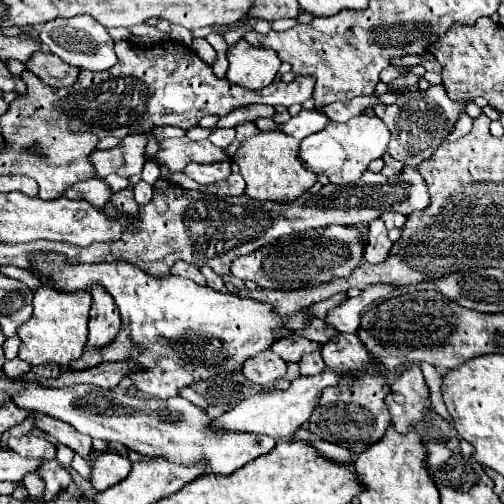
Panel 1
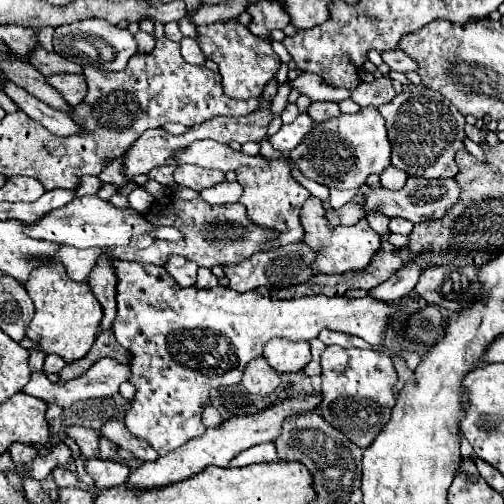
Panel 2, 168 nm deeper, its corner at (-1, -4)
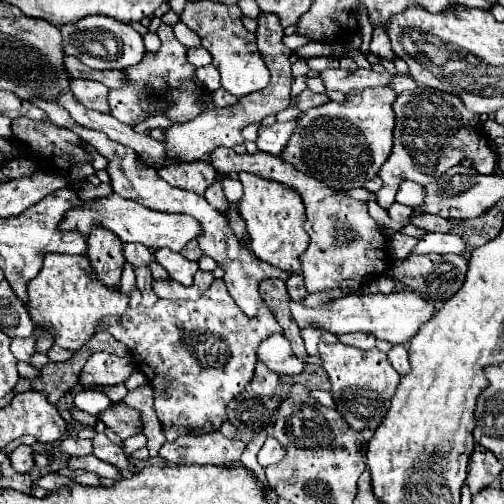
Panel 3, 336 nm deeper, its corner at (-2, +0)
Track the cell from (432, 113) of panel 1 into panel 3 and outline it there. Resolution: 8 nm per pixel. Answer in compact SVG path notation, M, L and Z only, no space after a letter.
M420 86L412 92L402 92L394 102L394 112L394 148L390 158L378 172L384 182L384 186L378 190L378 204L382 208L390 208L402 180L408 178L426 186L438 176L442 176L448 168L460 164L460 160L464 158L468 158L472 166L482 174L494 172L498 154L492 146L492 140L484 134L480 116L468 112L468 108L462 104L462 100L458 100L458 96Z

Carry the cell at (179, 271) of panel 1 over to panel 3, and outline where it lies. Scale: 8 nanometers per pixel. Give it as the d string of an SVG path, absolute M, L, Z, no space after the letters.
M160 248L154 252L156 262L168 272L168 276L184 286L188 286L198 272L198 264L192 260L186 260L182 254L170 252L170 248Z

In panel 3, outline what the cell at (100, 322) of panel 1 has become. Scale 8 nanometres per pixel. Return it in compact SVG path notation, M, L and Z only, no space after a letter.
M94 228L94 232L88 236L88 256L102 284L116 286L120 282L126 260L122 254L122 240L118 240L114 232L106 232L106 228Z

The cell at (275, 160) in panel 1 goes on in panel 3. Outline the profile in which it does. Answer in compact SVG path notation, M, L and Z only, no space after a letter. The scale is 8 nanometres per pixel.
M240 172L240 182L244 184L244 196L238 202L238 212L250 234L250 250L260 260L284 272L300 272L300 254L308 248L308 234L304 230L306 214L300 196L284 184L248 172Z

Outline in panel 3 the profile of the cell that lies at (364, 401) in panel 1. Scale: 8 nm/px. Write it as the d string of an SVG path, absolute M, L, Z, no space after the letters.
M320 344L318 354L322 358L322 366L330 376L332 396L336 400L336 410L346 418L346 422L356 430L362 432L366 428L376 430L390 408L390 398L396 392L400 382L398 372L390 366L384 352L378 348L360 350L346 344Z

